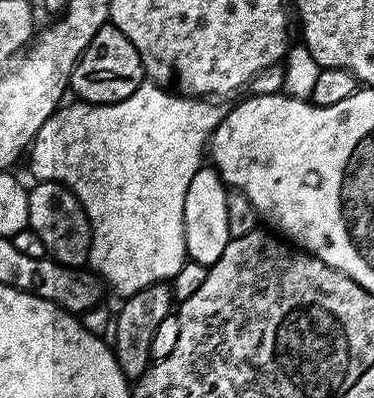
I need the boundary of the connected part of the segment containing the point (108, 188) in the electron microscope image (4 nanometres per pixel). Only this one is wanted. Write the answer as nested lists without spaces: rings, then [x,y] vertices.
[[[146,82],[139,86],[139,90],[135,90],[135,94],[131,94],[131,98],[123,98],[123,102],[115,102],[114,104],[87,104],[84,102],[72,102],[73,104],[66,103],[64,106],[57,109],[56,112],[51,114],[51,118],[47,118],[47,122],[43,122],[43,126],[39,126],[39,134],[35,134],[33,143],[27,152],[27,161],[29,160],[29,172],[34,177],[34,181],[40,182],[42,180],[55,180],[58,184],[64,184],[70,192],[75,194],[75,198],[83,206],[83,210],[87,214],[89,219],[89,229],[93,232],[93,237],[91,238],[91,246],[89,247],[89,259],[87,261],[88,267],[92,271],[96,272],[98,276],[101,277],[104,287],[109,288],[111,291],[117,295],[117,298],[124,298],[130,296],[131,294],[139,294],[147,286],[152,284],[160,284],[162,282],[172,281],[175,274],[179,274],[181,267],[185,265],[186,255],[185,255],[185,235],[183,234],[183,198],[187,198],[187,186],[191,186],[191,178],[195,178],[195,174],[201,167],[203,167],[203,161],[207,156],[207,149],[209,146],[209,141],[213,139],[213,131],[219,126],[219,122],[223,118],[223,108],[220,108],[220,103],[214,102],[209,98],[198,98],[195,96],[182,96],[170,89],[162,88],[160,84],[154,84],[152,82]]]

